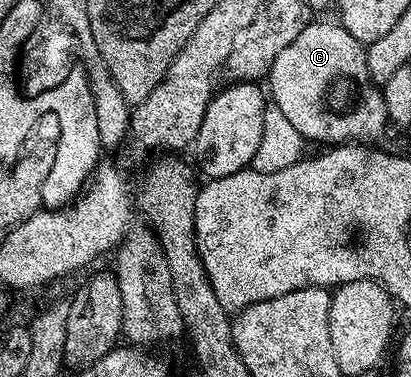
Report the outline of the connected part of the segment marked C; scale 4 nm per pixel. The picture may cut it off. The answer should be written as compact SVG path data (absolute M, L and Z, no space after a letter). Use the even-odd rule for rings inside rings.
M311 20L304 32L300 32L300 36L296 36L296 40L292 40L292 44L288 44L288 48L280 52L280 56L276 56L268 75L268 98L273 106L284 112L284 117L296 128L296 132L300 132L303 140L310 141L311 138L314 142L326 142L324 144L373 142L388 126L389 118L382 91L370 84L366 49L363 43L356 40L356 36L352 36L337 21ZM348 76L367 87L361 92L351 112L333 118L326 111L326 89L333 82Z

